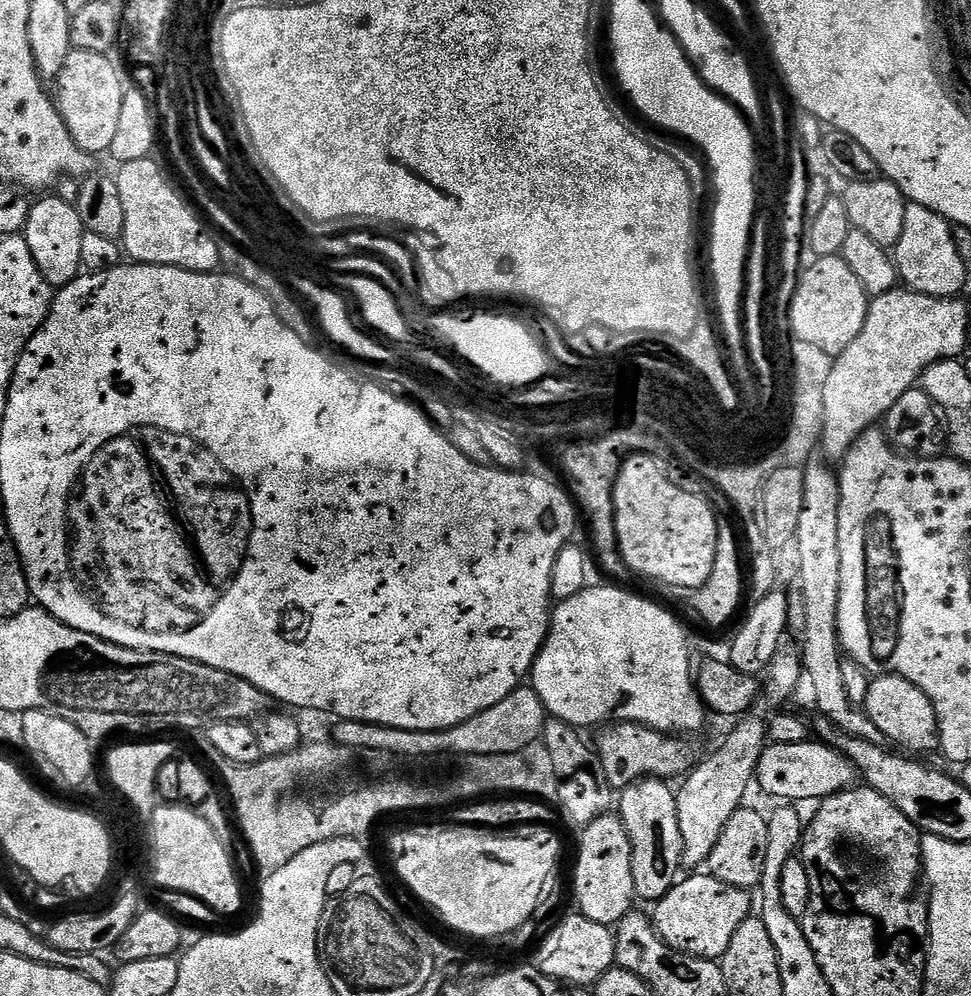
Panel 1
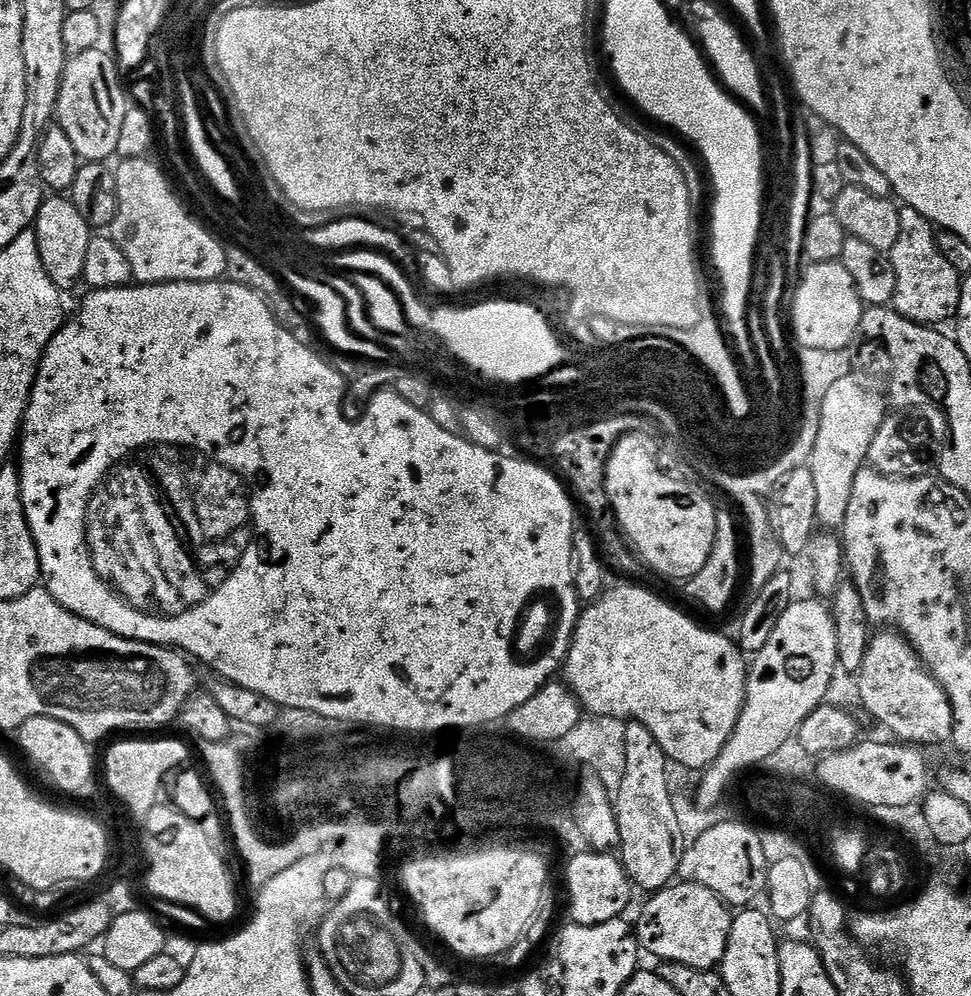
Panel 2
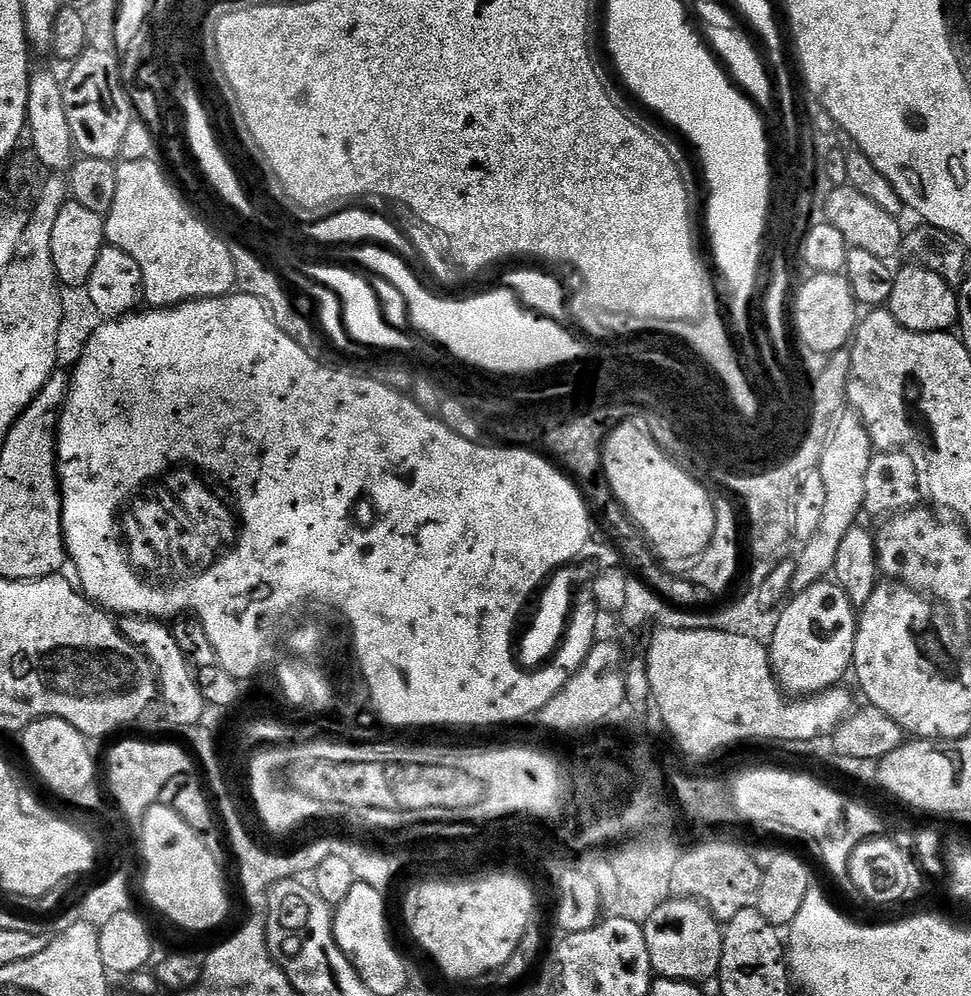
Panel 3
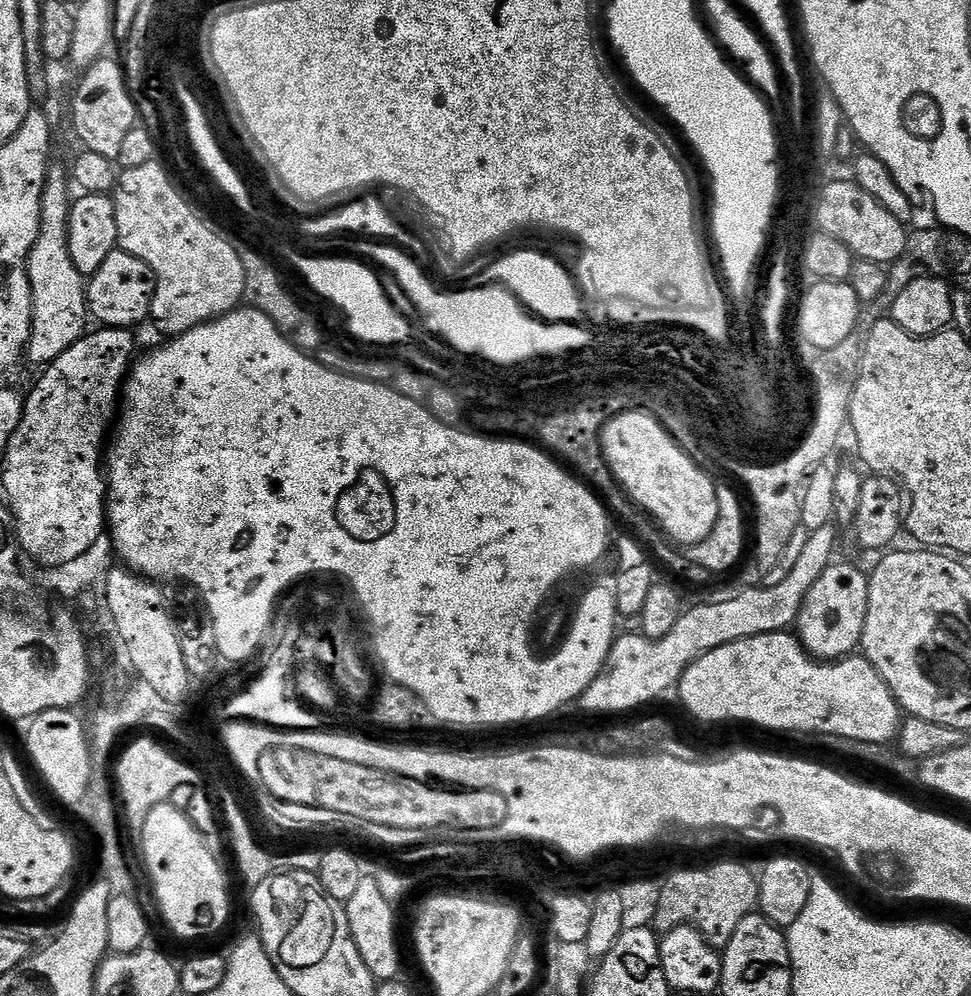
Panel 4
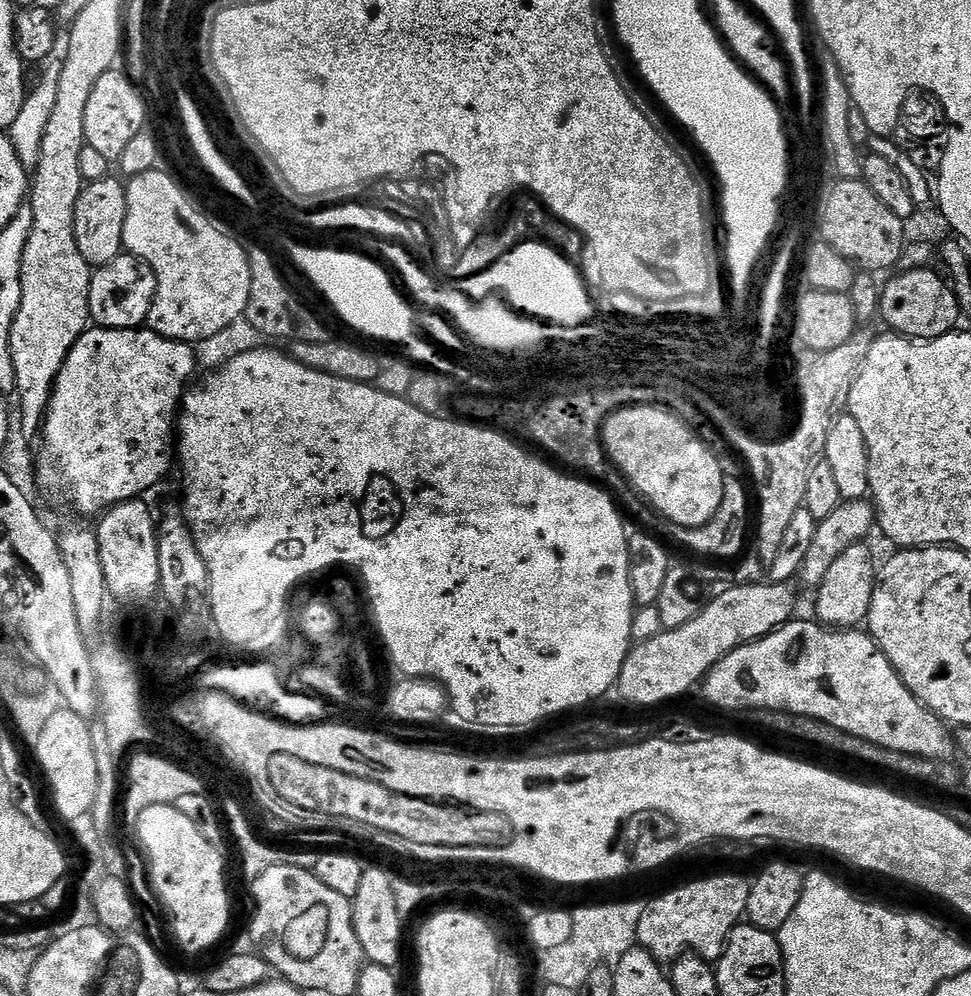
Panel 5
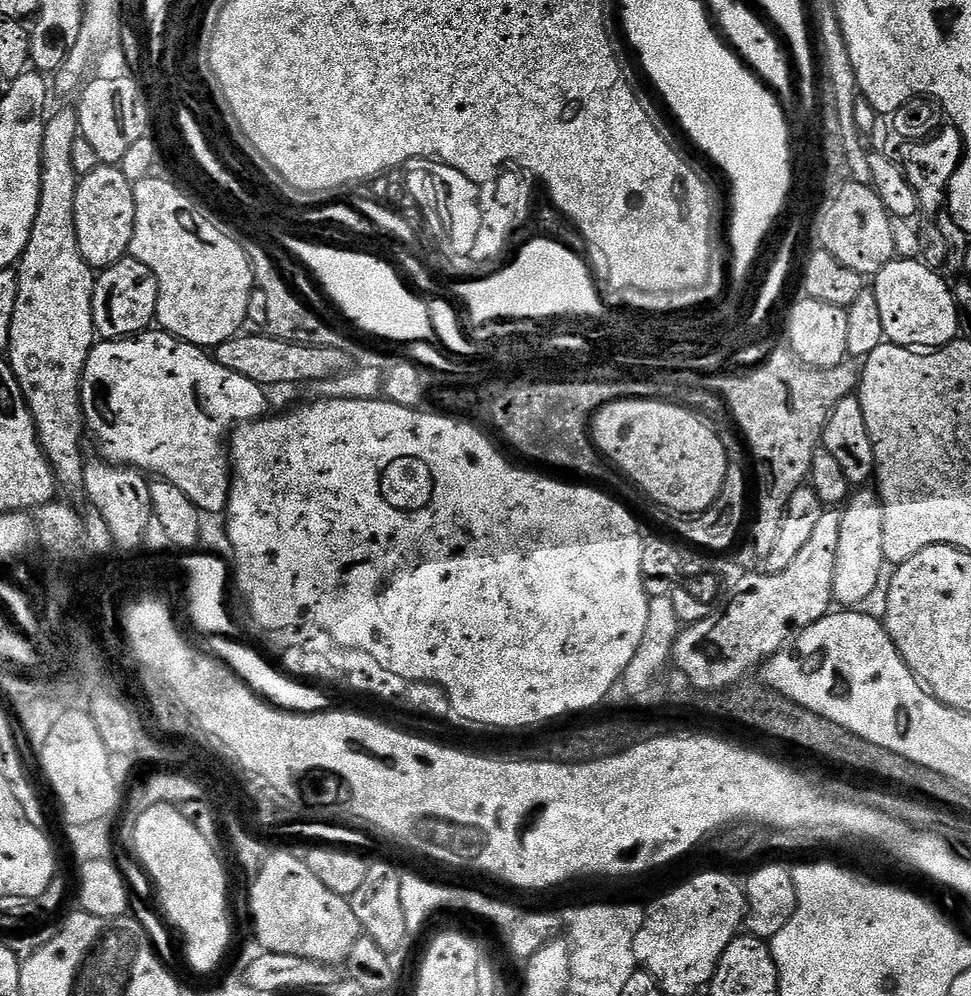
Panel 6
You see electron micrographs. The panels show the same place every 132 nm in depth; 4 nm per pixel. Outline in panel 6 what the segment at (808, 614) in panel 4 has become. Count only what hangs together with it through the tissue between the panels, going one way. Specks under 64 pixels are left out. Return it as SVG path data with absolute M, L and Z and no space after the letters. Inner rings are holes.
M856 490L843 505L838 530L838 559L834 562L834 590L832 595L837 605L852 610L878 592L878 574L886 563L882 546L884 544L884 507L880 505L875 491Z

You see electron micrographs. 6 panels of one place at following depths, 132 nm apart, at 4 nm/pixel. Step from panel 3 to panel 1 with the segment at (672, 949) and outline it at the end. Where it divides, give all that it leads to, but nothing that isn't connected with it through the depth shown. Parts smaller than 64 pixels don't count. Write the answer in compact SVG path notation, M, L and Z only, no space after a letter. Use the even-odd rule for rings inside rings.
M688 874L683 878L677 879L668 893L660 900L655 902L650 912L650 919L656 928L656 933L664 940L675 952L684 952L688 956L697 956L703 960L723 961L726 950L730 946L730 938L734 938L734 930L742 926L754 912L754 900L743 888L735 888L718 878L707 874Z

